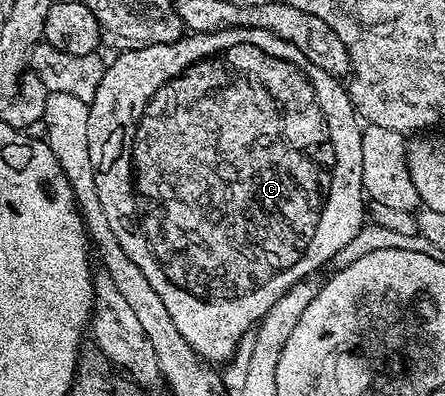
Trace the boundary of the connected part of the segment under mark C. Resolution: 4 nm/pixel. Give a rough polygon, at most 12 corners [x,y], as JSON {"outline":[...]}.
{"outline":[[263,28],[109,60],[116,241],[233,360],[367,222],[350,92]]}

